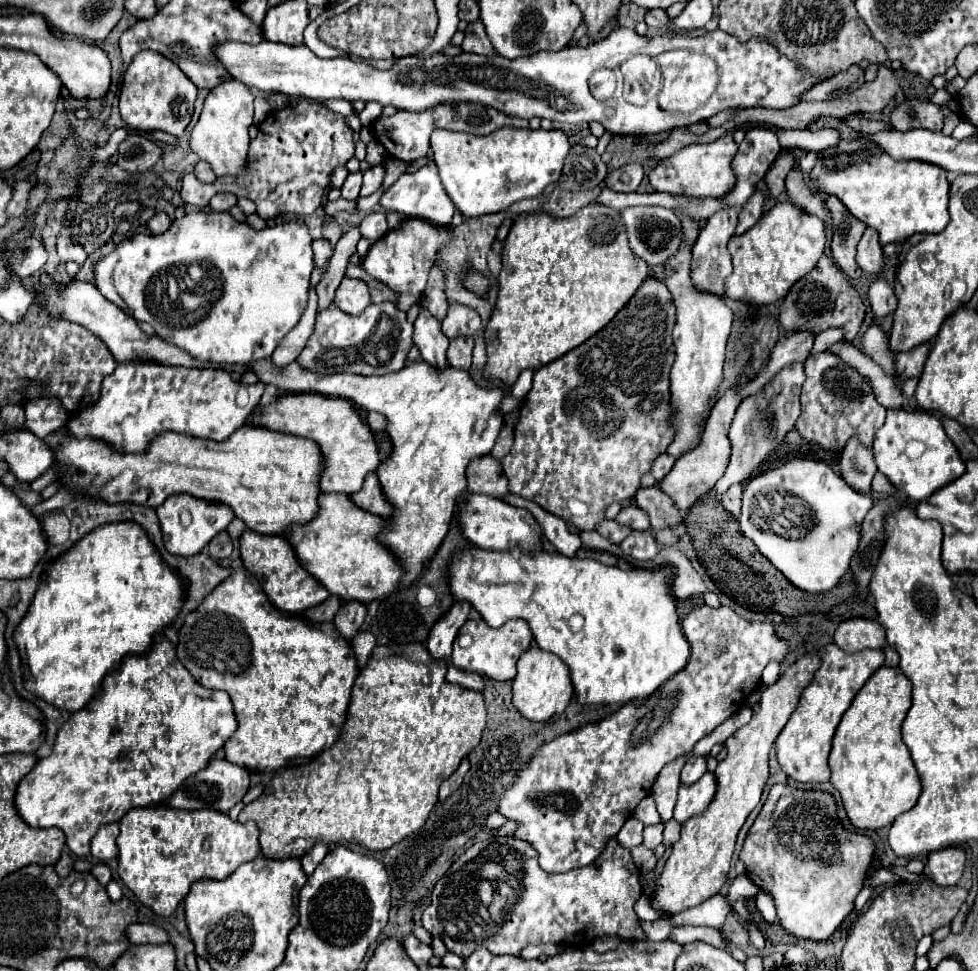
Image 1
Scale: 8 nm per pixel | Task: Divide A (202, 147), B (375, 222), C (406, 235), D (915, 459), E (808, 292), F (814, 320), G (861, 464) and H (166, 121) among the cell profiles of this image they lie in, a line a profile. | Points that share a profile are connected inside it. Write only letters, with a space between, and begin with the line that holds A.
A
B
C
D
E F
G
H

